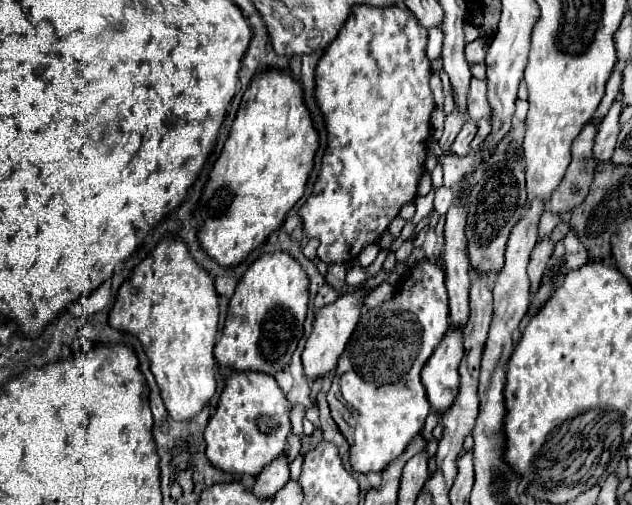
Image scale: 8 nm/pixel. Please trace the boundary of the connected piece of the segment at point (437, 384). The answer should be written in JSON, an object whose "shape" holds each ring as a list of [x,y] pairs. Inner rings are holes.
{"shape":[[[449,331],[445,341],[433,351],[433,357],[421,369],[421,381],[433,411],[443,415],[459,393],[459,363],[463,359],[463,335]]]}

